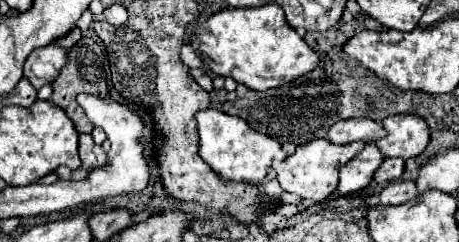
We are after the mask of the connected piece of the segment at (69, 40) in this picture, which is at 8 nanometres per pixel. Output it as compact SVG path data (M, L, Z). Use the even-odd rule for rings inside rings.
M74 28L70 34L66 34L64 38L60 38L60 40L56 40L54 44L56 46L62 46L62 48L66 48L66 50L70 50L78 40L80 40L80 36L82 36L82 32L80 32L80 28Z

